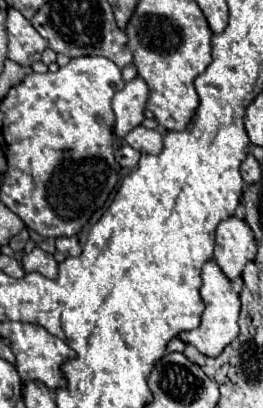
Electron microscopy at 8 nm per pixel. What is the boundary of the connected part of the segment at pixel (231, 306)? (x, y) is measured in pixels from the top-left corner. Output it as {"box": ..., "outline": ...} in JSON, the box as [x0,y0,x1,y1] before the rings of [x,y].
{"box":[180,260,240,356],"outline":[[[208,260],[204,262],[202,266],[202,300],[206,304],[206,310],[202,314],[202,322],[196,330],[190,330],[190,332],[182,332],[180,334],[180,340],[184,340],[186,344],[192,344],[196,346],[202,354],[206,356],[218,356],[224,346],[228,346],[236,336],[238,336],[238,314],[240,314],[240,296],[232,290],[232,282],[224,276],[222,268],[214,262],[214,260]]]}

